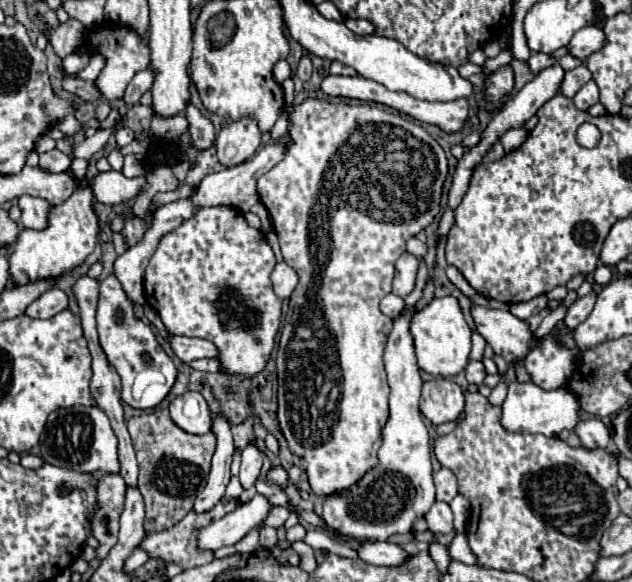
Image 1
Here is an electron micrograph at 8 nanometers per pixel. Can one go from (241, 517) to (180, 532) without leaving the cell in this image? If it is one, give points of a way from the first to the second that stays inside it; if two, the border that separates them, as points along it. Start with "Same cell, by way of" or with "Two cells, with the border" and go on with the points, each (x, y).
Two cells, with the border (214, 552), (201, 549), (198, 546), (199, 533), (206, 526), (214, 523), (217, 519), (222, 519), (227, 513), (231, 513), (241, 504)

